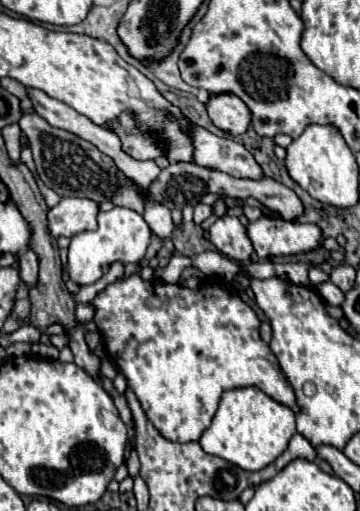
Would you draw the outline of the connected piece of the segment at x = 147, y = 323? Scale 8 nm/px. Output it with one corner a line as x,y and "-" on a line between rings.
133,274
127,280
117,280
115,284
107,286
101,294
97,294
93,304
97,308
93,320
109,356
127,376
129,388
139,396
147,418
169,440
199,440
201,432
207,428
207,424
211,424
223,392
231,388
255,386
293,412
301,410
293,388
279,368
277,358
259,336
259,320
255,312
225,286
215,284
213,278
205,278
197,290
189,290
181,284
143,282
139,274

